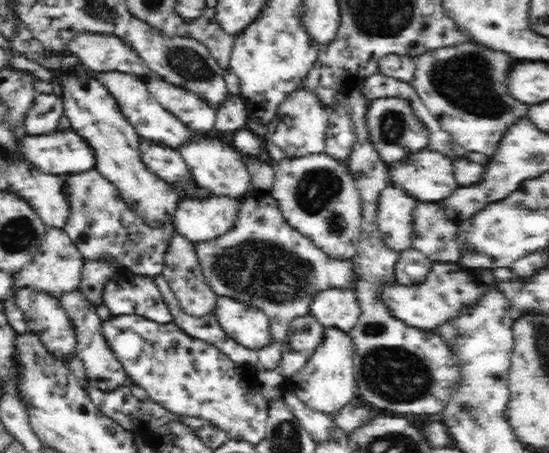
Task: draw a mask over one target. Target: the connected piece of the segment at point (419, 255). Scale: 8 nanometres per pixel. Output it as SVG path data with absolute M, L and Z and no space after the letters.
M412 248L402 251L396 266L397 284L406 287L422 285L429 278L434 264L420 250Z

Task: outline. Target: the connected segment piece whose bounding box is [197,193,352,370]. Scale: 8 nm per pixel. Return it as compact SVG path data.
M257 194L241 199L229 231L217 240L197 242L202 269L219 296L242 299L260 307L270 319L274 344L259 351L259 361L270 370L281 364L285 337L293 318L309 314L312 294L332 286L352 288L349 260L330 259L283 216L278 199Z

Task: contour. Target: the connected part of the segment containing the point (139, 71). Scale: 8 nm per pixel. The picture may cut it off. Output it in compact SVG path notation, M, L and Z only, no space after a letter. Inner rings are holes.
M78 36L68 51L74 53L78 63L94 74L120 72L145 82L153 77L150 67L115 36Z

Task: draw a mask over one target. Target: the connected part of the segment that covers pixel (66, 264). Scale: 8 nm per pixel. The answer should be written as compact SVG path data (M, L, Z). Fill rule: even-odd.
M47 226L45 236L38 252L34 254L32 263L24 266L16 276L17 287L34 286L39 290L48 292L60 298L64 292L76 290L80 284L80 271L85 262L85 257L78 249L73 239L58 226Z

